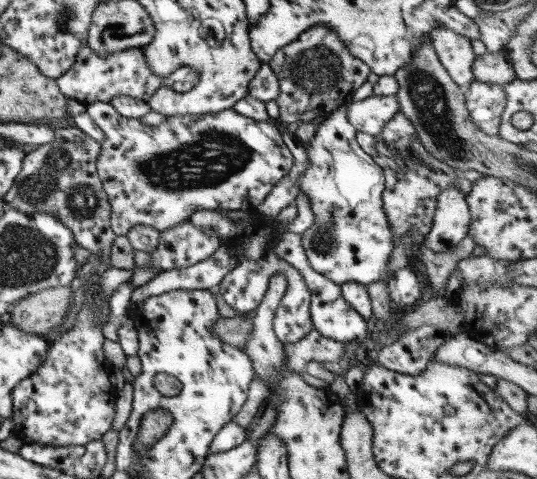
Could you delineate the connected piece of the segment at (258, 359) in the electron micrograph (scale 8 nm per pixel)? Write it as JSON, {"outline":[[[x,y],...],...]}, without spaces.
{"outline":[[[270,276],[268,290],[251,314],[252,333],[242,350],[251,361],[253,378],[255,376],[263,381],[271,379],[275,371],[285,363],[283,344],[275,337],[271,322],[286,285],[284,276]]]}

